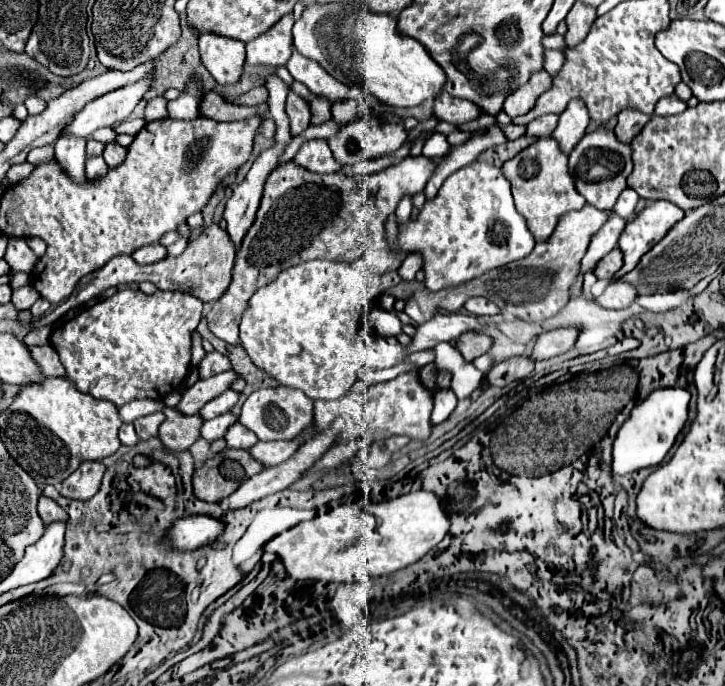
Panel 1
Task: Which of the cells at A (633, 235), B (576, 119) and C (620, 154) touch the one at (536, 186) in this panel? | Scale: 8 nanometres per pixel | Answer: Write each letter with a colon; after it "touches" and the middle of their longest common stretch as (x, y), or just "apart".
A: apart
B: touches (558, 146)
C: touches (574, 181)

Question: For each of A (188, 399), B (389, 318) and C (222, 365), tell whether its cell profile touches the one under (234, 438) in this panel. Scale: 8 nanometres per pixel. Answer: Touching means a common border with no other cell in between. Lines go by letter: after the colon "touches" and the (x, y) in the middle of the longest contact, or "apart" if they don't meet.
A: apart
B: apart
C: apart

